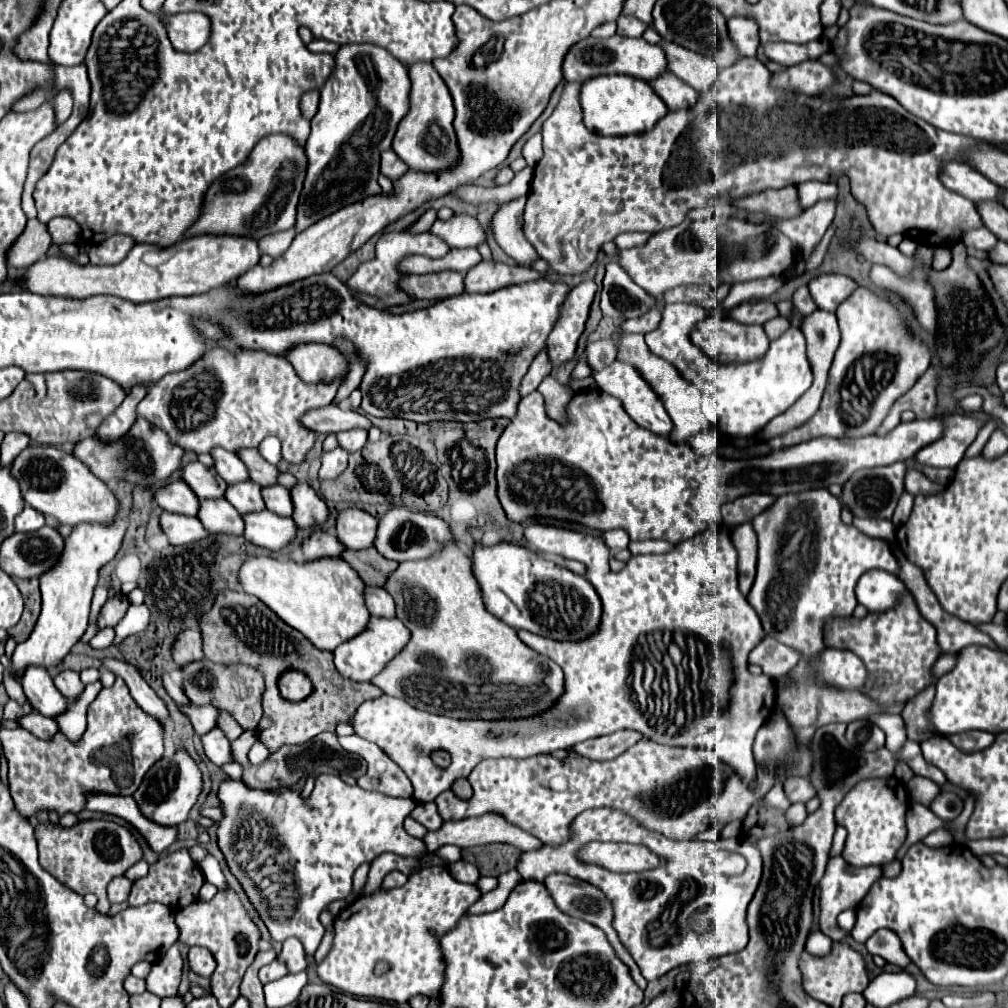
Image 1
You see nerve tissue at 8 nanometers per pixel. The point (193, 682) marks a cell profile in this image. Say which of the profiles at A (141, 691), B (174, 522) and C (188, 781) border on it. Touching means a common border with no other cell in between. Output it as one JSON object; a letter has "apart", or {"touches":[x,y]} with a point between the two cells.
{"A":"apart","B":"apart","C":"apart"}

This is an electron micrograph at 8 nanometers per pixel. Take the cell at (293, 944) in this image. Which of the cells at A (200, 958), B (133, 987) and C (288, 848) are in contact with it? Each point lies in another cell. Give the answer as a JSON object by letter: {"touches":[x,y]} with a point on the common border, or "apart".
{"A":"apart","B":"apart","C":{"touches":[300,943]}}

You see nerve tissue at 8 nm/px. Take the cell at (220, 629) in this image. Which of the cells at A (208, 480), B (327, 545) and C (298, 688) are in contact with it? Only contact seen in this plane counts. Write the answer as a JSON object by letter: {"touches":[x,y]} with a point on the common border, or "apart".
{"A":"apart","B":"apart","C":{"touches":[306,677]}}

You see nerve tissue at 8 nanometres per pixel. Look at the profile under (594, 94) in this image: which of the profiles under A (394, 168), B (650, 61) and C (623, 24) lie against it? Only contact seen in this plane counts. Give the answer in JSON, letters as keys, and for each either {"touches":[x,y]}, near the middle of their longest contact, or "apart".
{"A":"apart","B":{"touches":[619,75]},"C":"apart"}

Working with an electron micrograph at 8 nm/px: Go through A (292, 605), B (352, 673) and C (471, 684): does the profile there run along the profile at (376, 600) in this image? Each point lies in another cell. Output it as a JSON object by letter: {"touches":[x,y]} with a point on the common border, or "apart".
{"A":{"touches":[365,602]},"B":{"touches":[383,617]},"C":{"touches":[392,599]}}

